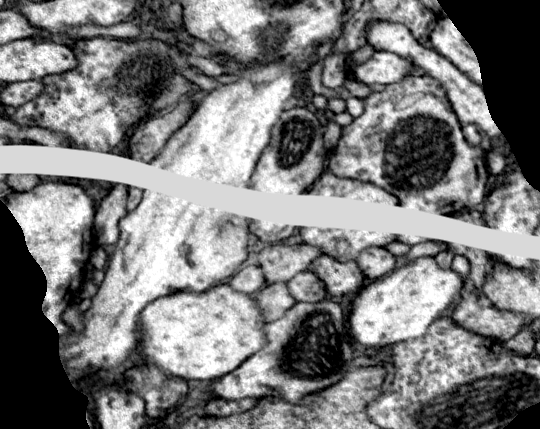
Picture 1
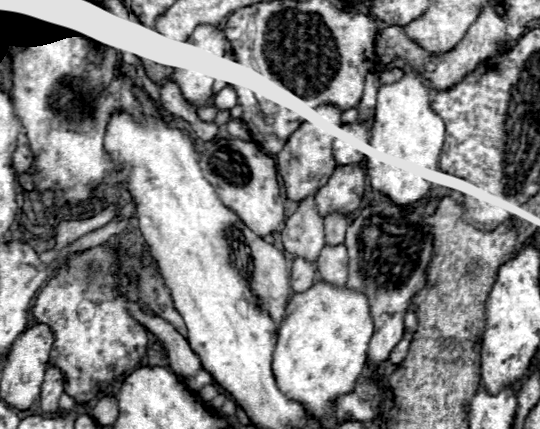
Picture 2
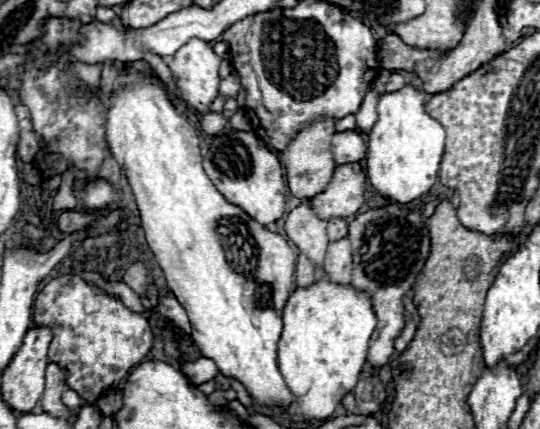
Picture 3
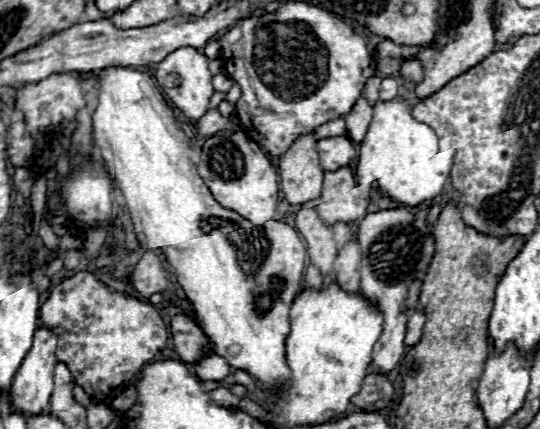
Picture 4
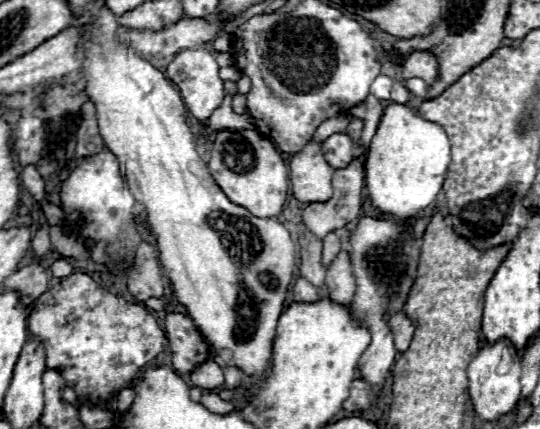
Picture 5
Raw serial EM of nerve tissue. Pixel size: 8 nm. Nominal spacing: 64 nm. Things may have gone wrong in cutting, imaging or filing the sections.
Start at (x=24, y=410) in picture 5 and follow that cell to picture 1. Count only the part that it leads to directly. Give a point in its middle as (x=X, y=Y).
(x=24, y=59)

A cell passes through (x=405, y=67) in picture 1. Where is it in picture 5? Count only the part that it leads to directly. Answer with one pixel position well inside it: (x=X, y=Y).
(x=196, y=74)

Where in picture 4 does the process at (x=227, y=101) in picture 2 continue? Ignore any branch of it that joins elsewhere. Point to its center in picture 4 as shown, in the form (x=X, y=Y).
(x=222, y=84)

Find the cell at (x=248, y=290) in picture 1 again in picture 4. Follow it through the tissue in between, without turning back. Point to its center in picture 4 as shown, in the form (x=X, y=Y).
(x=314, y=278)

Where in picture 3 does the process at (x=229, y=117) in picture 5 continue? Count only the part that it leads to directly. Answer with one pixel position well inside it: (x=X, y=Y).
(x=212, y=123)

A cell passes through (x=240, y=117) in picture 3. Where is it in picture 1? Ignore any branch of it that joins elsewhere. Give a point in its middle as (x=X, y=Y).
(x=332, y=133)

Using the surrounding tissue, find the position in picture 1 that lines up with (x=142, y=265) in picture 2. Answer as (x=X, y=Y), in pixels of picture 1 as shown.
(x=169, y=117)

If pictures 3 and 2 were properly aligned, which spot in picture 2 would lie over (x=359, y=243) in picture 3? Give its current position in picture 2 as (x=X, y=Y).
(x=356, y=252)

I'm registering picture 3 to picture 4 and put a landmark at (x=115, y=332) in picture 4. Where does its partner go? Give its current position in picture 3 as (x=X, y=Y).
(x=106, y=336)

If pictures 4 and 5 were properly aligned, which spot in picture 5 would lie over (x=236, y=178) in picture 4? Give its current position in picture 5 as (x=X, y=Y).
(x=245, y=174)

